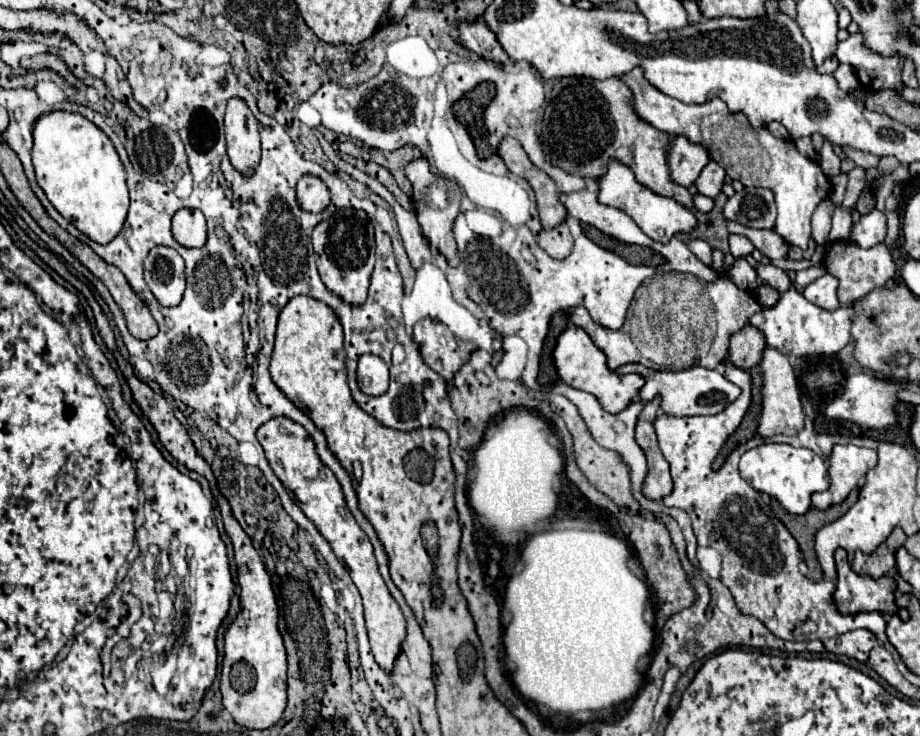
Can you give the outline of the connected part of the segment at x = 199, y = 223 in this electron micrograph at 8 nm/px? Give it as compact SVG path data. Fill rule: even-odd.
M180 209L172 217L172 235L174 239L188 249L200 249L204 247L208 233L206 233L206 219L200 211L192 209Z

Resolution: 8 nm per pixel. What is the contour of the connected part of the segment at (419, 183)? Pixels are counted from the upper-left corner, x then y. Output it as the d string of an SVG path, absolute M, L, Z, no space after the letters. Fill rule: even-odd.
M422 157L408 163L406 177L414 187L412 201L416 203L416 215L418 215L418 223L422 227L424 237L438 253L442 253L446 257L450 267L458 267L458 249L456 249L456 241L452 235L452 223L454 223L454 219L458 215L458 207L460 207L460 187L444 177L430 173L428 161Z

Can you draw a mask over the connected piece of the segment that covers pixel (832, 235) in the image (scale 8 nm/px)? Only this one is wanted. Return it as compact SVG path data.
M836 207L832 217L832 228L829 233L829 241L848 240L852 227L852 216L850 209Z

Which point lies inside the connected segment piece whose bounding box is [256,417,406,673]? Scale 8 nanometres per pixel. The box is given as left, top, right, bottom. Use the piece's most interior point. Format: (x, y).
(289, 449)

